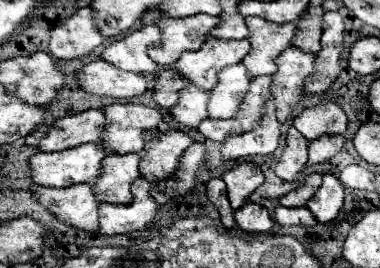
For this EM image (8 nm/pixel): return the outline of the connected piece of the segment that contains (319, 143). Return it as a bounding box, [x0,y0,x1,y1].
[308,135,344,165]

